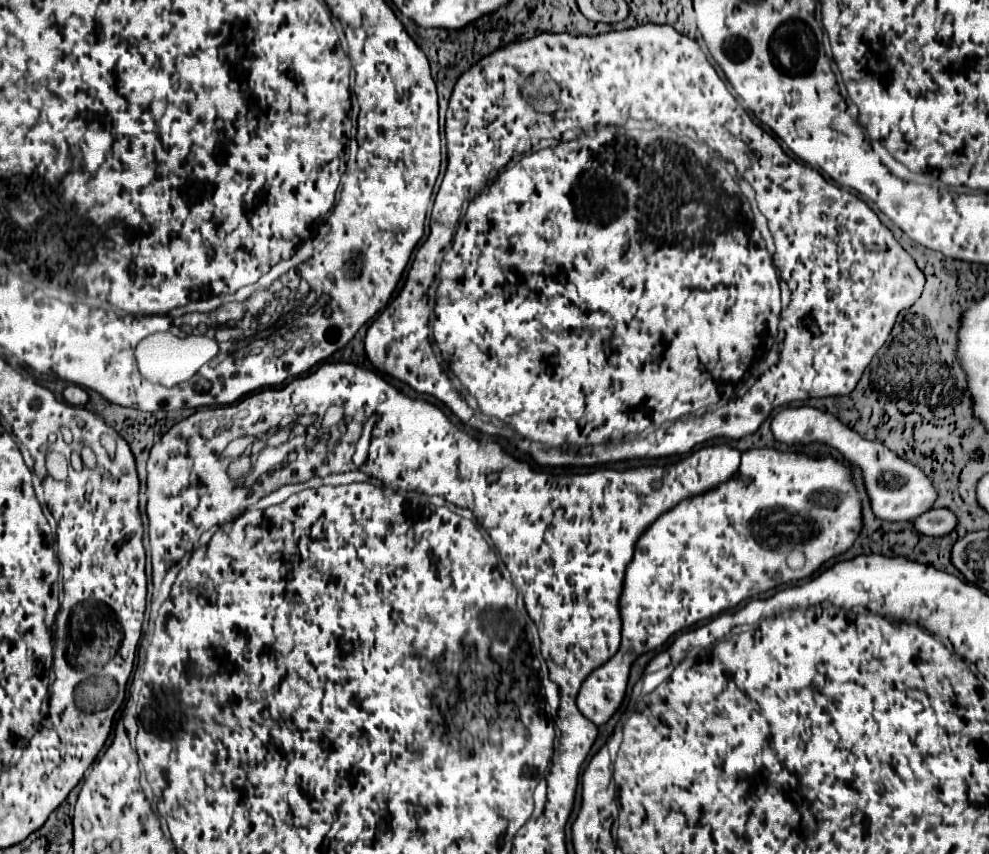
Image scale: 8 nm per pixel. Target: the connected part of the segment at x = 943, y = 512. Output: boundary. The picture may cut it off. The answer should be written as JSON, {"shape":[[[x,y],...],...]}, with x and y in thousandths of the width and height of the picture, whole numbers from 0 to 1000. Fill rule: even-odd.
{"shape":[[[940,596],[928,603],[928,608],[922,608],[922,615],[932,626],[950,629],[961,624],[967,617],[967,605],[959,596]]]}

